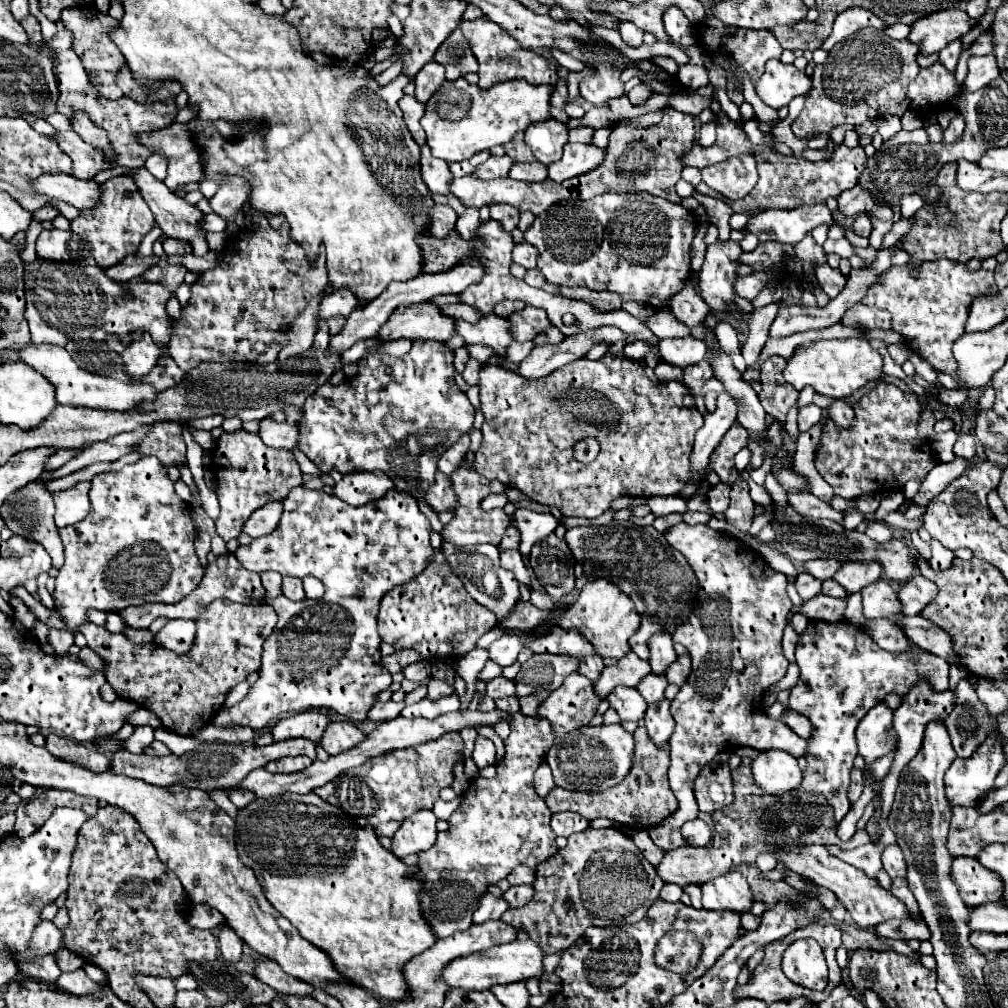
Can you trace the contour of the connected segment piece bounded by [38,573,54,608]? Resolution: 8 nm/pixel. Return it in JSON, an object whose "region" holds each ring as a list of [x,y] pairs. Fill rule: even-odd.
{"region":[[[48,573],[38,577],[38,595],[40,595],[40,601],[42,601],[46,607],[53,608],[54,601],[52,601],[52,596],[48,591],[46,591],[46,589],[44,589],[44,587],[46,587],[46,583],[44,583],[46,579],[48,579]]]}

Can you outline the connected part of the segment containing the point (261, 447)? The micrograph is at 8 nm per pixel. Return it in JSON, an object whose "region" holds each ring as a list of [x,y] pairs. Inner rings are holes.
{"region":[[[238,429],[234,433],[224,433],[218,439],[218,445],[212,453],[210,471],[216,481],[216,495],[220,501],[220,517],[216,519],[216,533],[224,539],[236,539],[242,531],[242,523],[256,509],[264,507],[272,501],[284,501],[290,489],[304,485],[302,471],[294,459],[294,455],[286,455],[286,451],[278,451],[266,447],[262,439],[254,433],[246,433]]]}

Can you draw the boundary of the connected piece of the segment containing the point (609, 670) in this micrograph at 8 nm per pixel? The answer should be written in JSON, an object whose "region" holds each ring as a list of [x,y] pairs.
{"region":[[[628,653],[622,659],[618,659],[614,665],[602,669],[600,677],[594,681],[594,691],[600,699],[606,699],[616,685],[636,687],[640,679],[646,677],[648,673],[650,673],[650,663],[634,653]]]}

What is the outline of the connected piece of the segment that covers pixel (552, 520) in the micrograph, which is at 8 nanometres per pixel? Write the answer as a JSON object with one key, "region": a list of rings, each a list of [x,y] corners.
{"region":[[[518,509],[514,517],[516,517],[514,525],[522,533],[522,543],[520,543],[522,555],[528,555],[532,545],[538,539],[554,533],[554,529],[558,527],[558,519],[552,513],[536,513],[530,509]]]}

